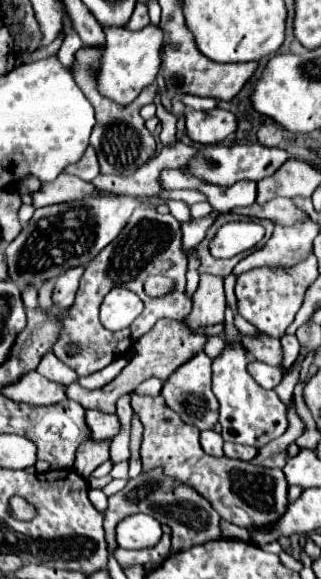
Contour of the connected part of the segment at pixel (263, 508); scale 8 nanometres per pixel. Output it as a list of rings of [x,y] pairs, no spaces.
[[[131,393],[131,407],[143,421],[143,443],[141,443],[141,461],[143,471],[161,467],[165,475],[173,475],[183,483],[189,483],[201,491],[217,509],[221,519],[235,523],[247,531],[271,529],[283,515],[289,505],[287,501],[287,479],[281,469],[265,469],[239,459],[211,457],[199,445],[199,431],[181,423],[179,415],[165,407],[161,395],[157,397],[139,397]]]

